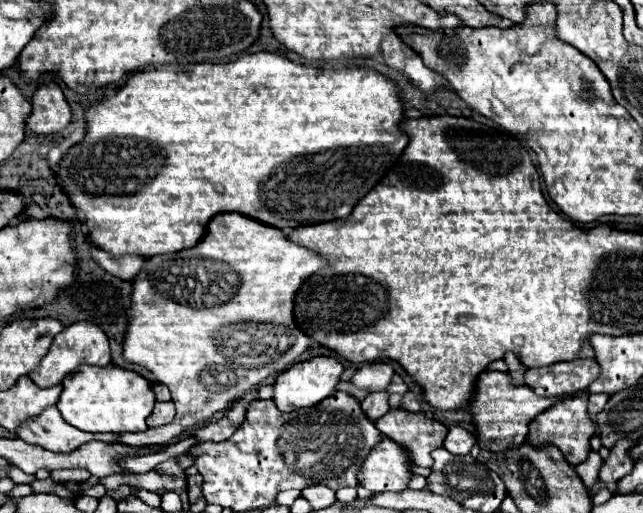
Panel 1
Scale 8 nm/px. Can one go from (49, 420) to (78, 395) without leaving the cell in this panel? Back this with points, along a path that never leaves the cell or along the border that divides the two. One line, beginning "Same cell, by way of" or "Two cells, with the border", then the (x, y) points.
Two cells, with the border (56, 406), (64, 421), (72, 425), (73, 428), (90, 433), (119, 434)

